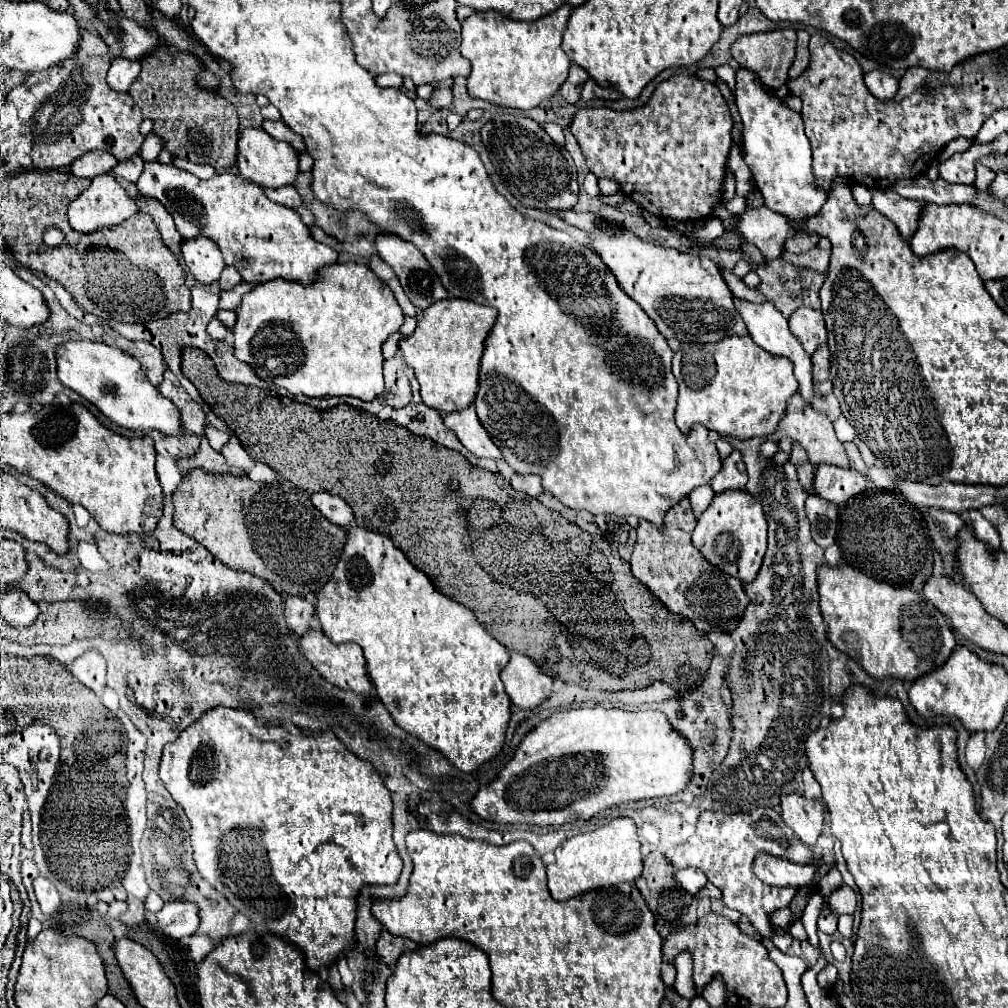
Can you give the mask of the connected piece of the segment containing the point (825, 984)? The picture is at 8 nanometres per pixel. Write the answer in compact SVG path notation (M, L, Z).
M827 963L827 965L817 973L817 983L819 983L819 987L831 991L833 985L837 983L837 969L835 969L835 965Z

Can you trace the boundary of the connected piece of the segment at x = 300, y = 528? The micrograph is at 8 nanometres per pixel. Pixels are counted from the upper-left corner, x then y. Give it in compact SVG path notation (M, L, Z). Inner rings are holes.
M193 469L183 477L183 485L175 489L173 507L173 525L179 531L187 533L197 543L203 543L225 565L259 575L267 579L279 593L287 595L315 593L315 589L323 587L331 579L347 535L345 529L325 521L325 517L311 505L309 495L289 481L255 483L249 477L215 475L205 473L203 469Z

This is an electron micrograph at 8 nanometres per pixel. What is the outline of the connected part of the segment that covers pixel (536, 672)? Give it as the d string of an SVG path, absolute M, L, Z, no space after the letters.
M511 653L509 663L501 671L501 681L511 703L519 709L533 709L551 695L553 679L545 675L529 657Z

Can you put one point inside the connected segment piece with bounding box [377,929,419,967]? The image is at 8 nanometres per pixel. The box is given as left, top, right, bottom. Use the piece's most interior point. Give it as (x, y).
(389, 947)

